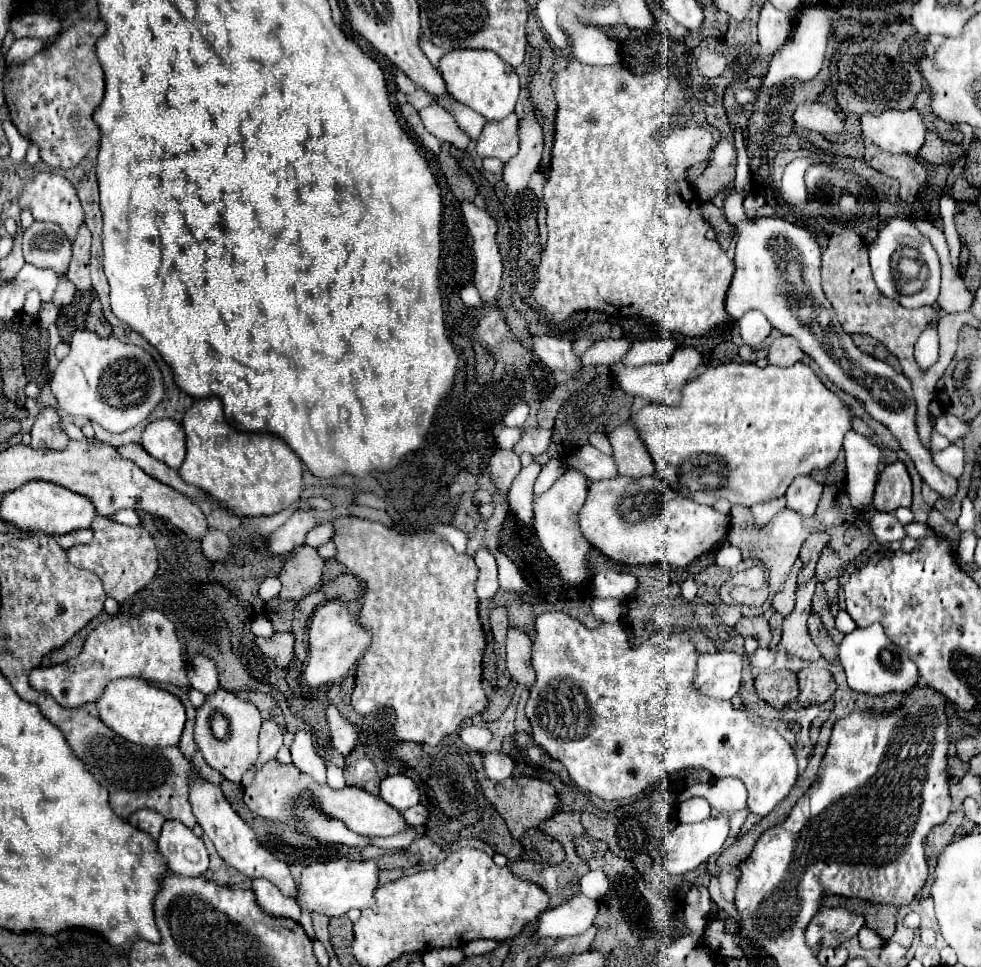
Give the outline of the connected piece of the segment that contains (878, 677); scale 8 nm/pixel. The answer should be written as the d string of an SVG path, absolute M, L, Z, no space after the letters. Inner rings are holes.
M870 625L868 629L854 629L848 633L838 651L840 663L848 677L848 687L860 693L884 695L884 693L904 693L918 683L918 671L914 661L904 653L904 649L892 645L880 625Z

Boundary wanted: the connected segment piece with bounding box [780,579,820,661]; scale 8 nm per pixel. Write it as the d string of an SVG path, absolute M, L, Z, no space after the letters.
M816 579L808 581L796 591L796 605L794 605L794 611L784 619L782 641L780 641L782 651L786 651L790 657L796 655L804 661L812 661L820 657L816 645L812 643L808 635L808 627L806 627L808 615L812 611L810 601L814 595L814 587L816 587Z

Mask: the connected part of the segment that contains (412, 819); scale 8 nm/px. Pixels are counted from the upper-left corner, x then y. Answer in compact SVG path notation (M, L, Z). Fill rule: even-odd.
M416 805L416 807L410 807L410 809L406 809L404 813L404 819L408 821L408 823L412 823L412 825L416 825L416 827L422 827L426 821L428 821L428 811L426 811L426 807L424 805Z

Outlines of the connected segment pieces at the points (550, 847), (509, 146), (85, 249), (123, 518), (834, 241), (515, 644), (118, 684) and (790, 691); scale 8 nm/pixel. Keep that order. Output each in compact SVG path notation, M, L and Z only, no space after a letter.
M542 831L528 833L526 837L520 839L520 843L524 847L522 859L526 859L526 861L538 861L538 863L546 863L546 865L558 865L564 861L562 845L556 839L544 835Z
M510 113L502 121L488 121L482 129L482 135L478 137L476 151L480 157L498 157L504 163L510 161L520 147L518 137L518 113Z
M82 225L74 241L74 253L72 253L70 267L66 271L66 277L76 285L78 291L90 289L90 241L92 241L92 235L88 227Z
M120 511L116 513L116 517L112 517L114 521L118 523L124 523L124 525L130 525L130 527L136 527L136 525L142 525L142 519L136 515L136 511Z
M842 231L842 233L830 237L828 247L822 253L820 275L822 275L824 295L826 295L826 299L830 299L830 303L834 303L836 315L842 323L844 331L850 333L850 335L868 333L870 337L874 337L876 341L886 345L888 351L892 351L898 357L898 361L902 363L902 371L912 383L914 399L916 399L916 405L918 405L918 409L916 409L916 431L918 431L918 437L920 437L922 445L930 451L932 421L930 421L928 403L934 397L934 387L936 387L936 381L940 377L934 377L932 369L924 371L924 369L918 367L918 363L914 359L914 345L916 345L916 339L920 337L924 325L928 325L934 319L934 309L932 307L904 309L898 301L894 301L890 297L884 297L872 281L866 243L854 231Z
M508 629L508 641L506 641L506 667L514 681L524 685L526 689L534 687L536 675L530 663L530 651L532 641L530 637L520 629Z
M118 679L110 683L104 695L100 697L100 703L96 703L96 707L100 711L100 719L116 735L124 737L130 743L150 749L178 745L186 721L184 707L178 697L158 687L152 687L142 679Z
M788 669L758 675L754 679L754 687L758 697L778 711L782 711L790 701L798 697L798 677Z

